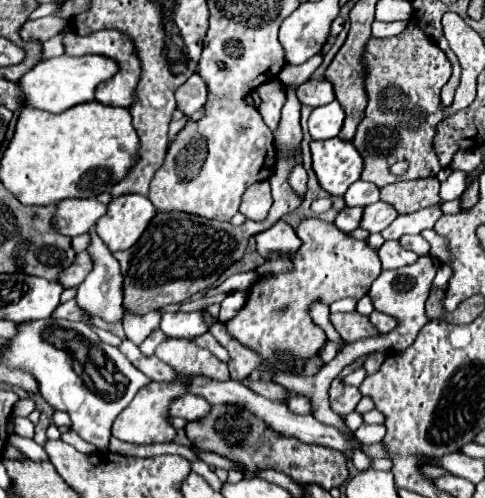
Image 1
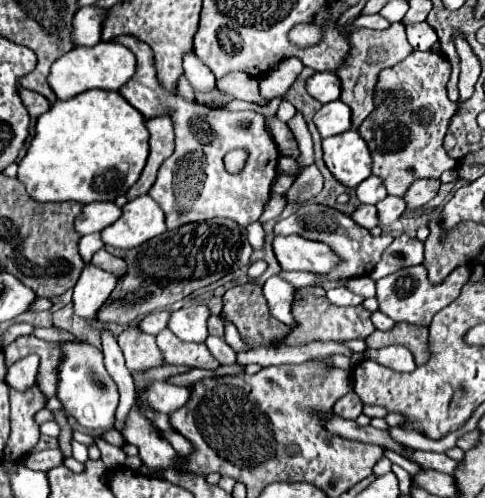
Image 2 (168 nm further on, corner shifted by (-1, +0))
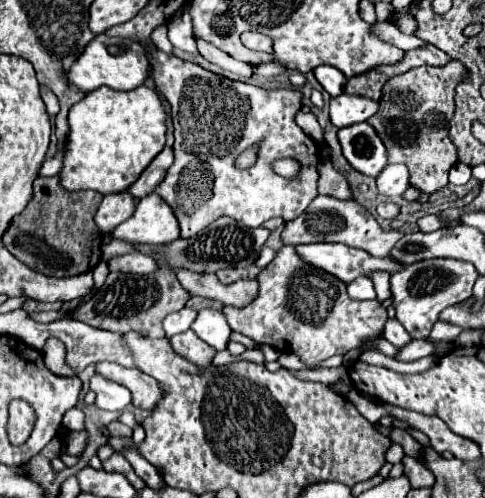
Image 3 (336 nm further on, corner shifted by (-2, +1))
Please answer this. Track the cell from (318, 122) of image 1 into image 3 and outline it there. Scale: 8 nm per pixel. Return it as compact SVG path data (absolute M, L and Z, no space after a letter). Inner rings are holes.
M342 93L338 97L332 97L332 101L330 101L330 121L338 129L342 129L342 127L370 119L378 111L378 107L380 107L380 103L372 101L368 97Z

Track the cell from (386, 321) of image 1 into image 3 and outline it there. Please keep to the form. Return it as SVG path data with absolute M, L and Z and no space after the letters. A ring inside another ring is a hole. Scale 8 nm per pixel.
M388 319L386 321L386 325L384 325L384 339L388 339L396 347L404 347L404 345L408 345L412 341L408 331L396 319Z

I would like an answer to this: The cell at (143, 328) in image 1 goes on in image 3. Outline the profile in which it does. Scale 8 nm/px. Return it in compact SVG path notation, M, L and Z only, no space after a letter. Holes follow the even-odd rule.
M184 307L182 311L176 311L174 315L168 315L168 317L166 317L166 323L162 323L166 335L172 337L172 335L178 335L178 333L188 331L188 329L192 327L196 315L198 315L198 313L196 313L194 309L188 309L188 307Z

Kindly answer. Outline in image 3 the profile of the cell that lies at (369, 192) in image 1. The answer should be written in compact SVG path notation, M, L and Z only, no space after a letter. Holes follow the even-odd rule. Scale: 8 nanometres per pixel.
M404 163L388 165L376 177L376 185L378 185L378 191L388 199L396 195L404 195L404 191L410 187L410 171Z

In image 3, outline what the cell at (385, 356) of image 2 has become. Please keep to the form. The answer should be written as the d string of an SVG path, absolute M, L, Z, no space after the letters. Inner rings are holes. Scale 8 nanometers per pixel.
M412 341L408 343L406 347L400 349L398 353L398 361L416 361L416 359L422 359L422 357L428 357L428 355L434 355L436 353L436 347L428 341Z

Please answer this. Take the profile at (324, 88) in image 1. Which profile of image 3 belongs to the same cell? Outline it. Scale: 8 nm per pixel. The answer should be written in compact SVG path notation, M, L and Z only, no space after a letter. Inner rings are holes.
M318 65L318 67L314 69L314 75L316 75L318 83L330 93L330 97L338 97L338 95L344 91L346 75L342 75L342 71L338 71L336 67Z

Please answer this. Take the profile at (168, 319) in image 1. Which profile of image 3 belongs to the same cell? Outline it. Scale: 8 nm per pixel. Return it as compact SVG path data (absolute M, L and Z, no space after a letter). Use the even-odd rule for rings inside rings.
M202 309L198 313L198 319L194 321L194 327L192 329L200 335L202 341L206 341L216 351L228 349L232 327L228 325L228 321L226 321L226 317L224 317L222 311Z

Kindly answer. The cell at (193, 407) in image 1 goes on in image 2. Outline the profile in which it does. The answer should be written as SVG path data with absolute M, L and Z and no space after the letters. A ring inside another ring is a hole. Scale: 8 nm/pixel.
M163 380L153 382L143 396L143 400L149 402L151 408L155 408L157 412L163 412L163 414L173 414L175 410L185 406L189 402L189 398L191 398L189 388L173 386L173 384L167 384Z

